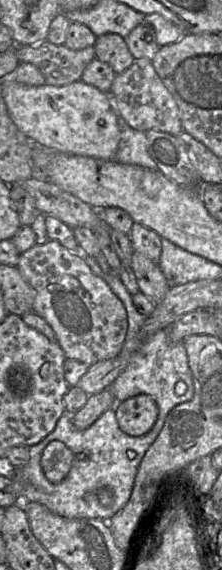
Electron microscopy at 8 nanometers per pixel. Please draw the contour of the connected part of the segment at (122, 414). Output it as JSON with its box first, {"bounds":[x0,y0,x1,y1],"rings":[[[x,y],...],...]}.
{"bounds":[115,394,158,437],"rings":[[[138,394],[115,405],[115,415],[121,431],[132,437],[147,434],[158,416],[158,406],[153,397]]]}

